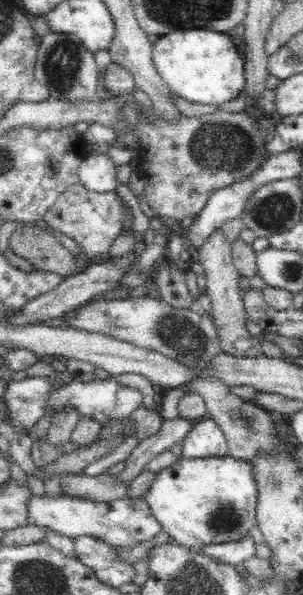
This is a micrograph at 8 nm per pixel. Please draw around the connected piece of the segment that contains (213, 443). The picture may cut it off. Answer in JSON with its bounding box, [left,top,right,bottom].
[179,417,228,459]

